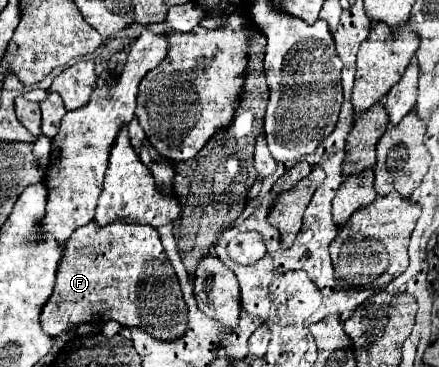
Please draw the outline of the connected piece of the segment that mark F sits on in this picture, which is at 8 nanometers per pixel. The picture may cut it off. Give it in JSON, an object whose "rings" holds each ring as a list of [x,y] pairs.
{"rings":[[[115,221],[111,225],[97,227],[95,223],[89,223],[79,227],[65,243],[65,257],[57,271],[55,291],[41,313],[43,331],[49,337],[57,337],[59,333],[77,325],[103,325],[111,319],[123,327],[139,327],[161,341],[175,341],[187,333],[187,303],[183,299],[177,275],[163,251],[159,235],[149,225]]]}

